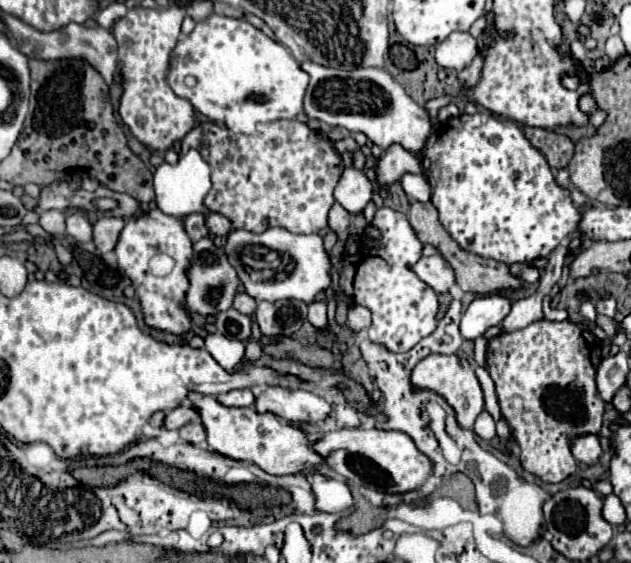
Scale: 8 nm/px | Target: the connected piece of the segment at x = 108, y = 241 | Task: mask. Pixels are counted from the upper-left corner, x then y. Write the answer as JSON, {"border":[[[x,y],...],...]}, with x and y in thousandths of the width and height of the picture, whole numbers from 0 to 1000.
{"border":[[[158,385],[146,403],[146,428],[149,428],[152,442],[162,449],[177,446],[193,403],[197,403],[193,385]]]}

